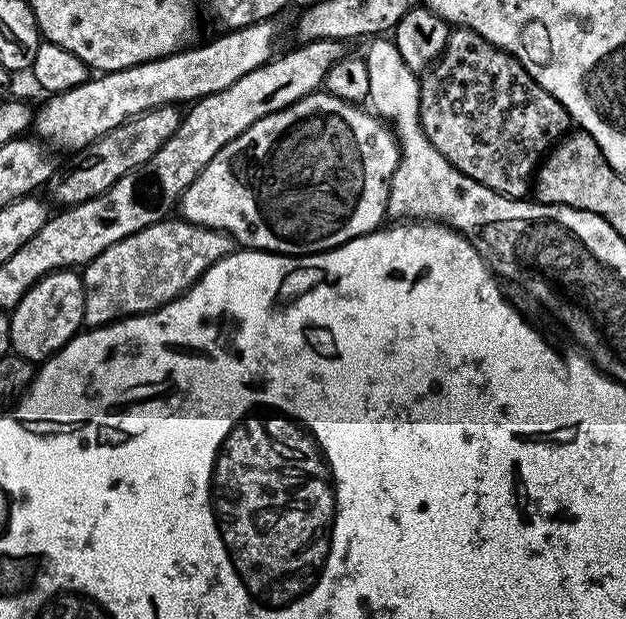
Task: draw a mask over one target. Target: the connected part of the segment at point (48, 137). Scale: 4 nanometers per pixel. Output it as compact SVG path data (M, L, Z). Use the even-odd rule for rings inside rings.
M266 21L235 27L202 47L190 45L162 59L152 59L122 71L106 71L86 79L75 89L50 94L46 98L49 100L41 108L36 108L32 130L37 130L35 135L38 140L49 145L54 143L62 147L65 153L79 152L144 111L181 103L189 105L211 93L219 93L219 89L235 85L239 77L251 73L251 69L259 69L274 58L273 42L277 39L275 24Z

